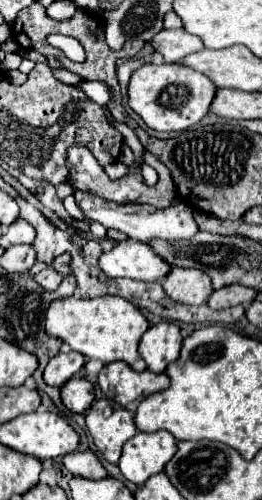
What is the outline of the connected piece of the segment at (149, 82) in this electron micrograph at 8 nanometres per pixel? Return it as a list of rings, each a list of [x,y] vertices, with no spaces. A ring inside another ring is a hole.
[[[144,64],[132,74],[128,86],[130,108],[158,132],[182,132],[198,124],[210,110],[216,96],[216,86],[202,72],[186,68],[184,64]]]

